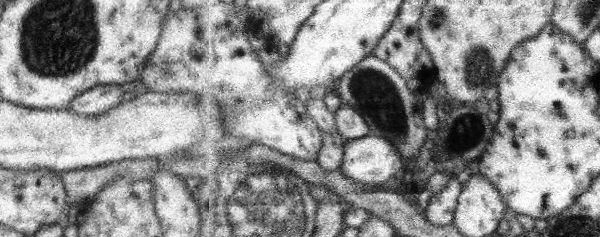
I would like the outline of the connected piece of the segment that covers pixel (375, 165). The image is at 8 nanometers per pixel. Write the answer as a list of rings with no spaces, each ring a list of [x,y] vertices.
[[[372,134],[349,139],[343,159],[342,173],[371,190],[390,187],[396,172],[404,166],[399,148],[387,137]]]

